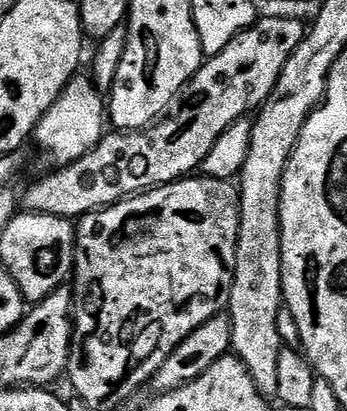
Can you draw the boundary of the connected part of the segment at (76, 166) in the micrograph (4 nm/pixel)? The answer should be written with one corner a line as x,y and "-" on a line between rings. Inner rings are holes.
261,17
250,29
234,36
234,40
230,40
230,44
222,48
222,52
211,55
152,125
145,130
105,133
96,147
86,152
86,156
61,165
53,174
44,174
37,182
32,183
28,191
22,194
23,209
29,214
79,220
85,214
105,210
108,206
121,202
123,198
143,194
145,190
152,190
155,186
165,186
195,175
203,167
204,160
218,140
218,136
222,136
222,132
226,132
226,128
230,128
237,120
248,118
263,106
270,92
278,84
278,76
282,76
286,60
294,56
298,44
302,44
305,33
305,23
300,23
296,18

